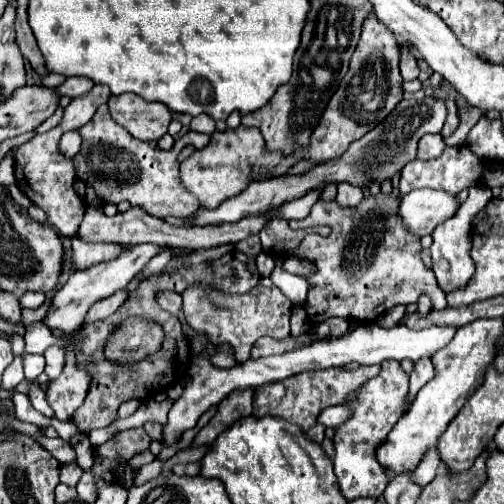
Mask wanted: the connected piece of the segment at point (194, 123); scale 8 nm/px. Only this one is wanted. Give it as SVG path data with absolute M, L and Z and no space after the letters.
M198 115L190 121L190 131L196 131L196 133L206 133L206 135L212 135L216 131L216 121L208 115Z

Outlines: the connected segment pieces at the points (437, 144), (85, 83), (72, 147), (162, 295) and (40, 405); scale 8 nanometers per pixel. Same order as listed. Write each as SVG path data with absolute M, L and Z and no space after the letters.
M436 133L436 135L424 135L424 137L418 141L418 153L416 153L416 157L418 157L418 159L438 157L444 147L446 147L446 145L444 145L440 133Z
M66 77L64 83L60 83L58 87L54 87L54 91L62 97L62 95L68 95L68 97L80 97L84 93L88 93L90 89L94 87L94 83L86 77Z
M68 131L68 133L62 135L58 149L60 149L62 155L66 155L66 157L74 157L74 155L80 151L80 143L82 143L80 133L78 133L78 131Z
M160 291L158 295L158 301L160 301L160 307L162 309L166 309L166 311L170 311L170 313L174 313L174 315L178 315L178 311L180 311L180 301L182 301L182 297L180 297L180 293L174 293L174 291Z
M32 379L32 381L28 381L28 383L30 383L28 399L30 399L32 407L34 407L38 413L42 413L42 415L52 417L54 413L52 413L52 409L50 409L50 405L48 405L48 401L46 401L46 391L44 391L44 389L40 389L40 383L38 383L36 379Z

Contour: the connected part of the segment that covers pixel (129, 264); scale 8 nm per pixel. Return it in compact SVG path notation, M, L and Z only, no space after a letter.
M158 243L128 245L128 251L124 251L124 255L118 255L116 259L112 259L112 261L108 261L108 263L98 263L96 267L90 267L88 271L76 271L76 273L68 279L68 283L56 291L54 301L52 301L52 307L50 307L48 317L44 319L44 323L46 323L50 329L56 327L56 329L62 329L62 331L66 331L66 333L72 333L72 331L80 329L80 327L84 325L84 317L86 317L88 309L90 309L96 301L100 301L100 299L104 299L104 297L108 297L108 295L112 295L112 293L124 289L124 287L128 285L128 281L130 281L134 275L138 275L138 273L148 265L148 261L150 261L152 257L160 255L160 253L166 251L166 249L168 249L168 245L158 245Z

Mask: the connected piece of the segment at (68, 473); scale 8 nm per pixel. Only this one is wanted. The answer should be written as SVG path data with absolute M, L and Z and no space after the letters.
M76 463L62 465L62 467L60 467L60 481L62 481L62 483L74 487L80 477L82 477L82 469L80 469Z

